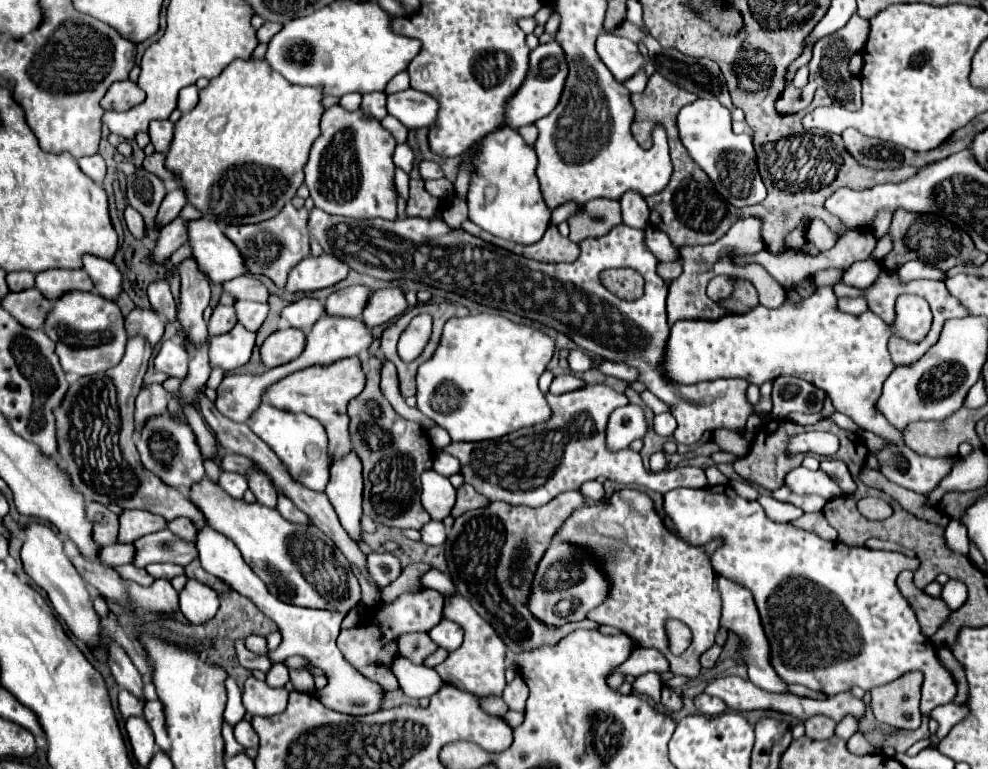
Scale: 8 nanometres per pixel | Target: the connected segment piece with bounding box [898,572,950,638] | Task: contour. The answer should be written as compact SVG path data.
M900 572L898 574L898 590L906 596L908 604L914 608L918 624L924 632L924 636L932 636L938 626L948 618L950 610L940 598L930 598L912 582L912 572Z

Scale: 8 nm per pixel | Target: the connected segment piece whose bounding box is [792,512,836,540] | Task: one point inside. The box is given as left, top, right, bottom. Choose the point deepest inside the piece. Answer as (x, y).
(817, 523)

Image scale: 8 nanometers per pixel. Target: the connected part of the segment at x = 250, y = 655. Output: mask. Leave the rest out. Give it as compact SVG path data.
M242 640L236 642L236 652L238 652L238 662L240 662L244 668L252 670L252 672L254 672L254 670L260 670L260 672L266 674L266 672L274 666L274 662L270 660L268 654L254 654L254 652L246 650Z

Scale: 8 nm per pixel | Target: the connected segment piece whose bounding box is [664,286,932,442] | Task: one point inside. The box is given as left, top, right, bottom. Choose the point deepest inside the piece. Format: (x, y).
(847, 356)

